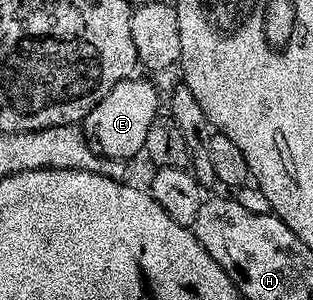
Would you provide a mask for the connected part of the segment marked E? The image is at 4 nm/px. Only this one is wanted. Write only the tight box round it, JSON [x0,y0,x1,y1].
[85,80,160,160]

